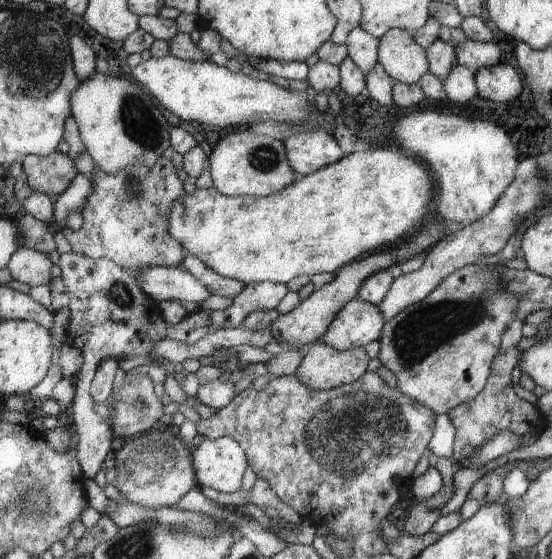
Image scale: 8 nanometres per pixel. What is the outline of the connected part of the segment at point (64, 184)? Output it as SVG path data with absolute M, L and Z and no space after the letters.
M60 151L42 156L26 155L20 162L30 188L46 193L52 200L60 196L78 174L73 160Z

